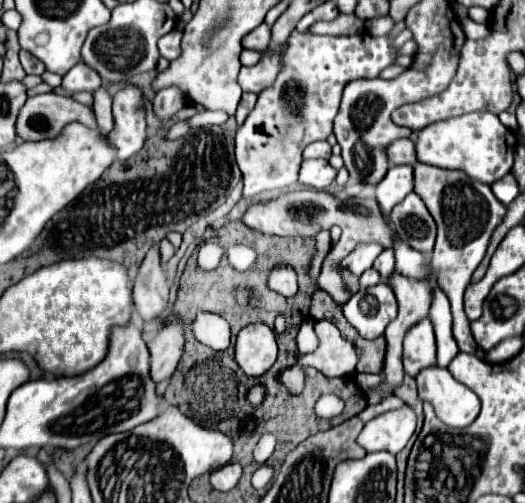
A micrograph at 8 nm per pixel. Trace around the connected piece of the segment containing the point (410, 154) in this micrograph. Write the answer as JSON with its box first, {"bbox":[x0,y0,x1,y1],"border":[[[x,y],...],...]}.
{"bbox":[386,138,418,164],"border":[[[402,138],[402,140],[392,142],[386,152],[388,152],[390,164],[416,164],[418,162],[416,148],[410,138]]]}

